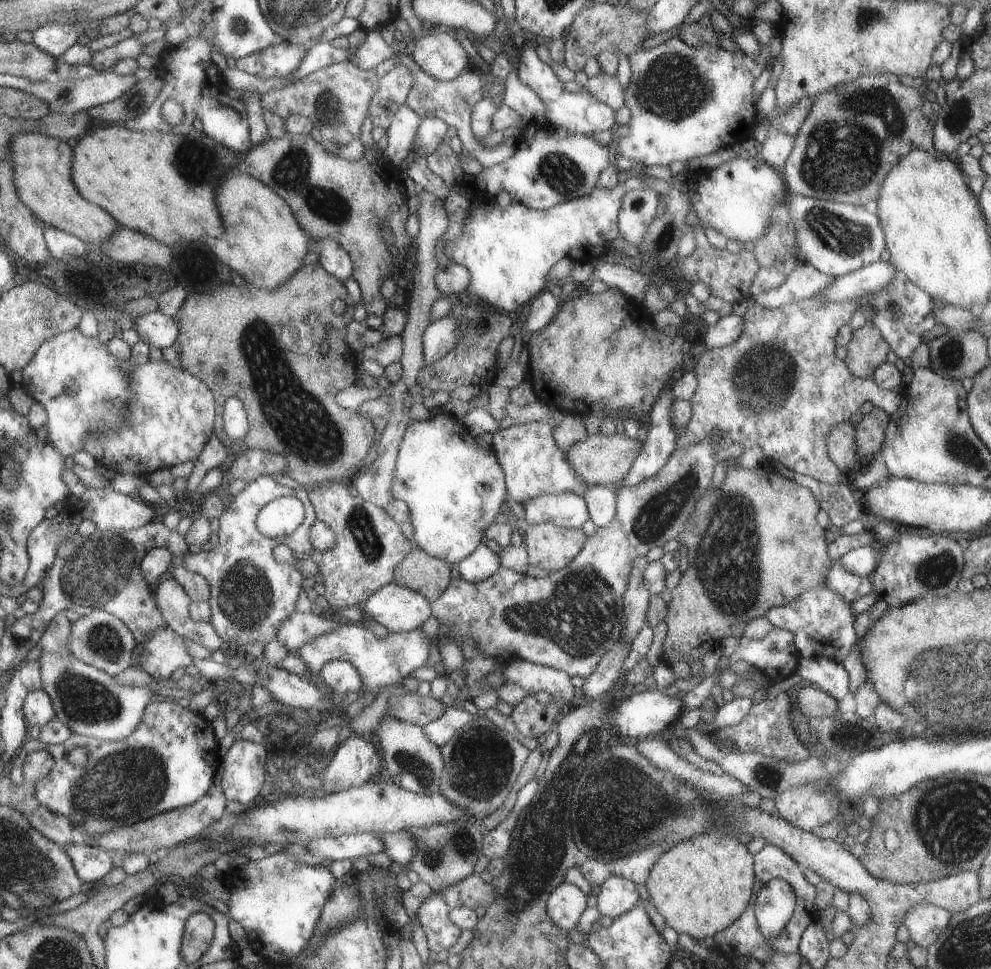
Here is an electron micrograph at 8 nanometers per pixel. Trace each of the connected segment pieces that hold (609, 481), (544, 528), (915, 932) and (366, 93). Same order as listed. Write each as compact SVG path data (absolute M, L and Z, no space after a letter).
M598 432L595 434L586 435L586 438L571 444L565 454L567 464L571 466L573 474L585 484L592 487L595 485L612 486L618 485L619 480L625 476L629 470L633 458L641 450L641 444L638 444L635 439L627 438L625 435L617 433L605 436Z
M553 523L522 525L520 532L527 564L549 572L567 566L587 538L581 527L563 528Z
M918 903L903 914L900 926L907 931L910 944L927 949L945 929L950 917L951 913L943 908Z
M350 60L345 62L324 66L309 74L299 82L292 82L283 86L279 90L271 90L259 96L260 104L265 110L269 109L279 117L287 118L289 114L303 114L313 120L313 124L318 128L323 136L323 140L337 144L347 144L353 139L361 136L361 124L365 118L370 118L371 102L374 101L375 94L378 93L382 78L379 78L375 70L363 70L355 66Z

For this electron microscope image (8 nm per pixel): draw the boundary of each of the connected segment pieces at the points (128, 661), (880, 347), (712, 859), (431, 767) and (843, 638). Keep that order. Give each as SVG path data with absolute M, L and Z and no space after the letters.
M93 610L73 623L69 637L69 650L75 658L94 666L111 676L125 673L135 664L134 652L139 648L138 640L126 622L119 620L106 610Z
M863 323L857 330L853 330L851 339L844 346L845 358L842 360L855 378L871 378L873 371L882 362L890 348L881 338L881 334L871 326Z
M711 832L675 843L665 850L653 862L644 885L649 894L649 901L663 918L665 926L669 926L677 934L687 934L695 942L701 943L705 936L713 936L723 930L743 912L751 900L753 882L752 854L747 851L746 845L736 838Z
M387 713L381 718L380 724L374 732L379 742L381 742L384 763L386 764L381 778L415 794L429 794L429 796L435 796L435 794L440 792L442 786L442 774L446 766L446 760L443 758L441 747L437 746L435 742L431 742L431 738L427 738L427 734L423 732L423 727L423 725L404 722Z
M815 586L800 594L785 606L771 606L763 618L773 627L785 629L793 634L794 647L803 658L827 658L833 662L843 662L851 646L858 640L853 631L853 616L850 604L843 602L839 594L827 590L827 586Z

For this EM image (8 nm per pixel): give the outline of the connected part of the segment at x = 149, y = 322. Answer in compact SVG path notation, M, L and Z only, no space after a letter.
M155 308L145 314L136 315L135 330L149 346L166 348L174 346L182 333L174 316L167 316Z

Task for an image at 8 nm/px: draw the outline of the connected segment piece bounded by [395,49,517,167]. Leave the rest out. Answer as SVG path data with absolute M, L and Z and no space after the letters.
M407 51L398 52L395 58L397 64L407 66L413 74L415 74L415 88L411 90L410 97L406 104L409 105L420 117L437 117L443 119L448 125L454 126L457 129L458 138L461 140L462 150L460 154L467 158L474 158L482 167L496 165L497 163L505 162L516 150L517 138L504 139L504 143L499 148L491 150L483 150L483 148L474 145L474 139L471 132L471 111L473 106L483 98L483 87L485 82L492 84L502 84L503 78L509 76L511 70L515 70L517 63L515 58L507 57L503 52L497 55L497 76L492 74L490 70L483 72L477 67L471 66L465 72L461 73L457 78L450 81L441 81L427 74Z

